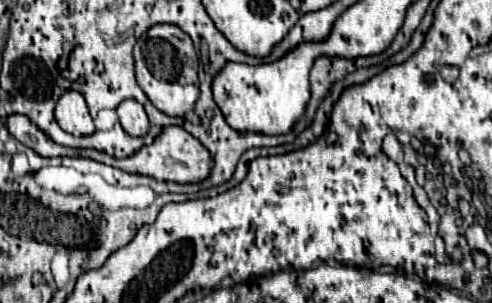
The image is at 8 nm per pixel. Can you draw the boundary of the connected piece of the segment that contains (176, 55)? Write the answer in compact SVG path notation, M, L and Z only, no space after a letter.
M156 24L144 32L134 46L136 80L150 102L166 116L184 116L190 112L200 96L198 56L188 34L174 24Z

